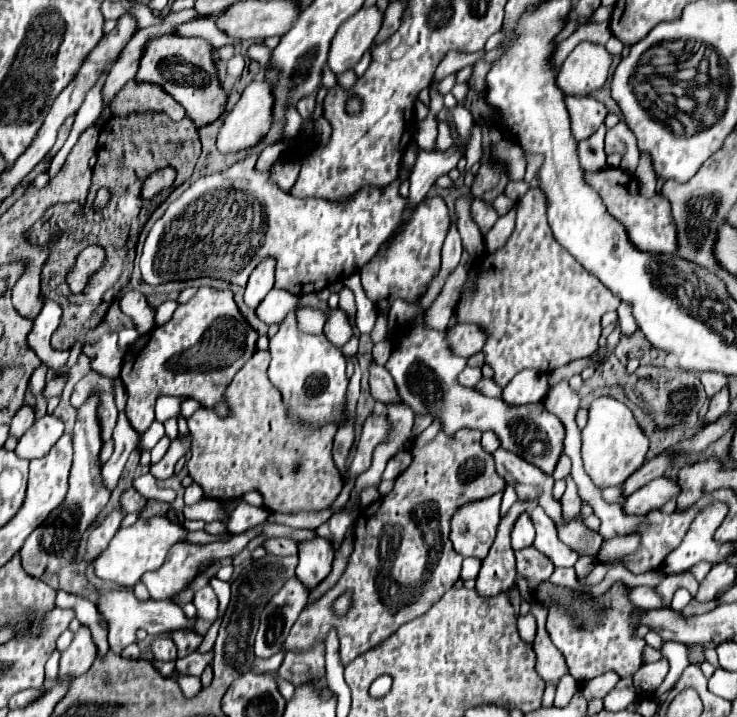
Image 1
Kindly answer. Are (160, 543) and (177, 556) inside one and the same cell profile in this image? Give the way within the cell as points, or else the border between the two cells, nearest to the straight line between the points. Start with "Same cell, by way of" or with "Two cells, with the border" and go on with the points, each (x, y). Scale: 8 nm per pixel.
Two cells, with the border (141, 581), (141, 578), (147, 572), (155, 571), (156, 569), (159, 569), (162, 566), (162, 563), (164, 563), (168, 551), (176, 543), (186, 542)

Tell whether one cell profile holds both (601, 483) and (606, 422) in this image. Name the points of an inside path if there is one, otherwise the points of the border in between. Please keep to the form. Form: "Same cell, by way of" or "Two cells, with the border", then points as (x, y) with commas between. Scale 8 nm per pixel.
Same cell, by way of (597, 444)

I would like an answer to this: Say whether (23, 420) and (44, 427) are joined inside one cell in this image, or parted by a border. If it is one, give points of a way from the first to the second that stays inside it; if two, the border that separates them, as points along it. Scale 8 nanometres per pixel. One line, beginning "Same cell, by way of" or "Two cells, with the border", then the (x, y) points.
Two cells, with the border (19, 438), (28, 429), (30, 429), (30, 427), (32, 427), (32, 425), (35, 423), (35, 419)

